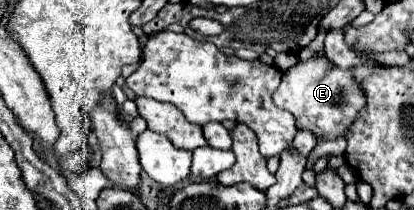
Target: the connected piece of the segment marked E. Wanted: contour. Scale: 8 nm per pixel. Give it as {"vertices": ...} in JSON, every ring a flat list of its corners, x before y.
{"vertices":[[325,55,297,61,291,69,287,69,279,89,273,93,273,101,277,107,293,113,297,127,311,131,317,141,335,141,339,137,347,137,357,113,367,103,365,89,355,81,353,69,341,69]]}

